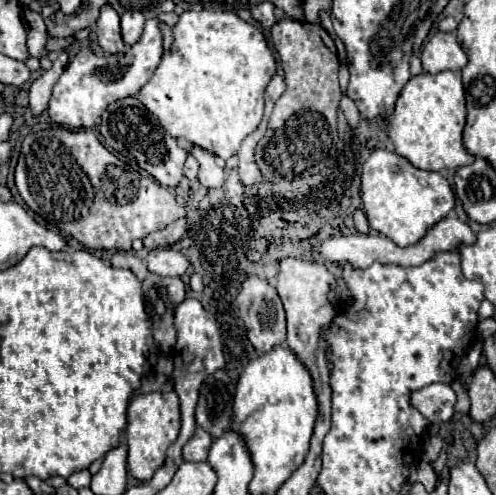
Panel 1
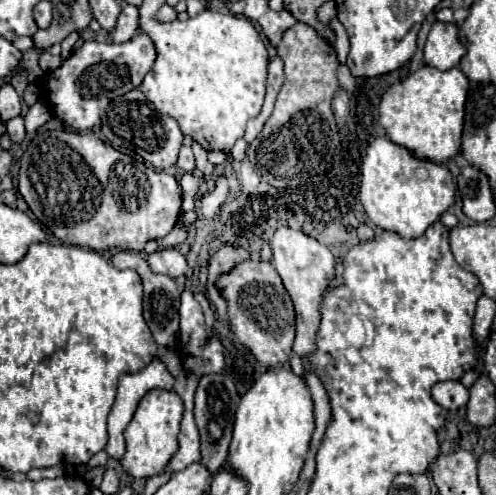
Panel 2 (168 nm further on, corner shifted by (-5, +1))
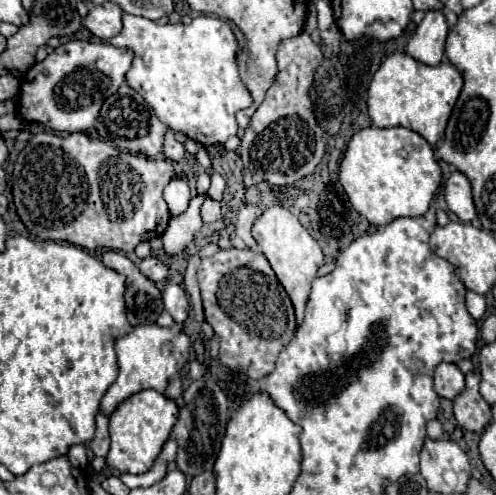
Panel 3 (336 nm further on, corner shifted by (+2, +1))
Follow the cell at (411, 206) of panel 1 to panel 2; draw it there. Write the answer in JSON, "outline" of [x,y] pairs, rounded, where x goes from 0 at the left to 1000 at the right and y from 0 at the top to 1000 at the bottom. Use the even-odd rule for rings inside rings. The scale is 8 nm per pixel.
{"outline":[[[760,279],[728,331],[728,380],[724,404],[748,440],[748,448],[772,465],[800,469],[817,485],[833,485],[857,473],[869,448],[913,416],[921,372],[909,360],[901,335],[841,323],[825,303],[792,291],[784,279]],[[849,343],[849,347],[845,347]]]}

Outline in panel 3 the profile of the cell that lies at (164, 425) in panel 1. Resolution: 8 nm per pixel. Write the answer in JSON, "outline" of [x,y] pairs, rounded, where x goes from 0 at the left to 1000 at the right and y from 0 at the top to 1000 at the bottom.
{"outline":[[[286,788],[254,804],[222,836],[222,909],[214,917],[214,937],[234,945],[238,954],[290,958],[294,949],[302,949],[331,893],[343,885],[355,844],[359,820],[315,788]]]}

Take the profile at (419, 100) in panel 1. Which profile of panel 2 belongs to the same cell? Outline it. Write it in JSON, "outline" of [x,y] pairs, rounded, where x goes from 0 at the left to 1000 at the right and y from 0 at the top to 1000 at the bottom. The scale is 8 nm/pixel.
{"outline":[[[853,133],[780,182],[764,214],[764,246],[780,263],[780,275],[800,295],[821,299],[837,319],[877,331],[905,327],[929,307],[942,178],[946,162],[925,137],[889,145]]]}

